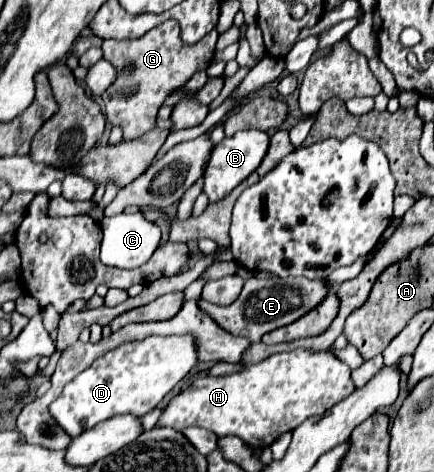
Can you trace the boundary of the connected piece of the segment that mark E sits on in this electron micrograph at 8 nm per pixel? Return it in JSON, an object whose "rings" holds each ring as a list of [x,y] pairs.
{"rings":[[[275,277],[275,279],[249,279],[241,291],[241,295],[231,305],[213,305],[201,301],[201,309],[209,313],[225,331],[233,335],[249,337],[253,343],[259,343],[261,337],[273,329],[289,325],[301,319],[305,313],[313,311],[333,289],[325,279],[305,279],[305,277]]]}

